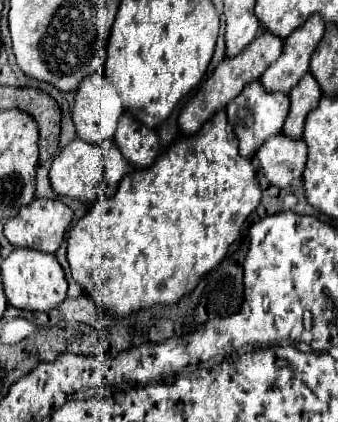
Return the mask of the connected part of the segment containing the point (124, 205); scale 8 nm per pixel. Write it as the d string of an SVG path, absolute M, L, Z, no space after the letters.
M220 110L198 134L174 142L158 156L154 166L126 174L112 198L100 198L92 204L68 236L66 256L72 278L104 314L114 318L130 316L158 304L176 304L196 288L206 272L222 262L230 244L240 236L244 222L258 208L260 196L256 170L248 158L238 154L238 138L232 132L226 112Z

